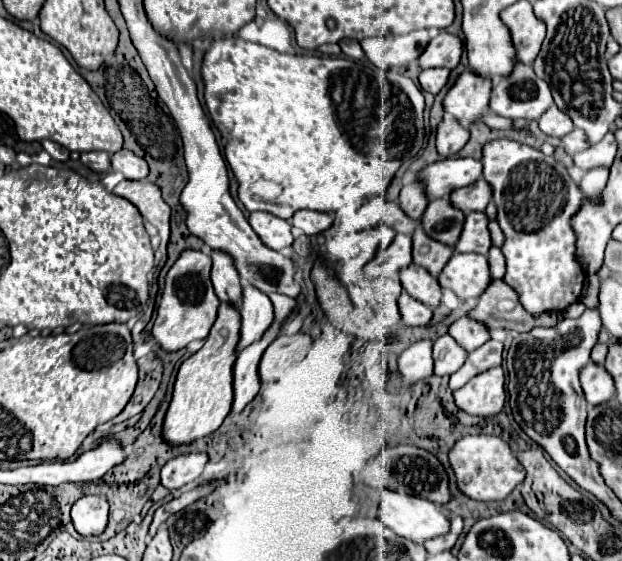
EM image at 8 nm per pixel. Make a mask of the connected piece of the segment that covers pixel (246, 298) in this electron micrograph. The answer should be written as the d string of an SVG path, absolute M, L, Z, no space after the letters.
M244 284L242 288L240 314L242 314L242 336L238 342L238 352L256 342L274 320L270 298L264 292L258 292L258 288L254 288L252 284Z

